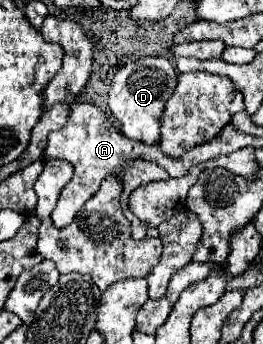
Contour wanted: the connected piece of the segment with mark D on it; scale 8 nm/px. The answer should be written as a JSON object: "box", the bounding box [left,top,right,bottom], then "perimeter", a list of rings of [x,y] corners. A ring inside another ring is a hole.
{"box":[108,56,178,144],"perimeter":[[[158,56],[158,58],[140,58],[136,62],[130,62],[126,66],[122,66],[114,80],[112,80],[112,88],[108,94],[108,106],[114,114],[114,118],[120,122],[120,130],[126,138],[142,142],[142,144],[156,144],[158,142],[158,132],[160,132],[160,124],[158,124],[158,116],[164,110],[166,100],[174,94],[178,76],[174,66]]]}

